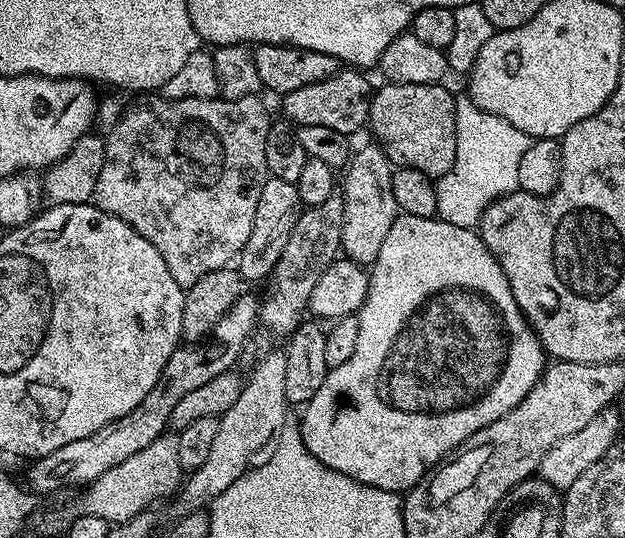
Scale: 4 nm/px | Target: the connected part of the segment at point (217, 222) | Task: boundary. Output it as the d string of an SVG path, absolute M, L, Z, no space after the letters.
M143 96L140 102L135 102L115 122L115 127L105 134L107 147L105 148L105 168L101 168L101 176L97 176L97 188L93 199L94 205L107 214L125 220L157 252L161 252L161 260L165 260L165 268L173 275L173 280L184 288L197 284L201 276L209 272L217 272L230 267L238 259L245 248L245 240L249 240L249 232L253 232L253 215L257 212L257 200L261 196L261 188L269 177L265 164L265 136L269 136L269 128L273 121L272 115L267 115L263 107L263 98L186 98L185 100L171 100L162 96Z

